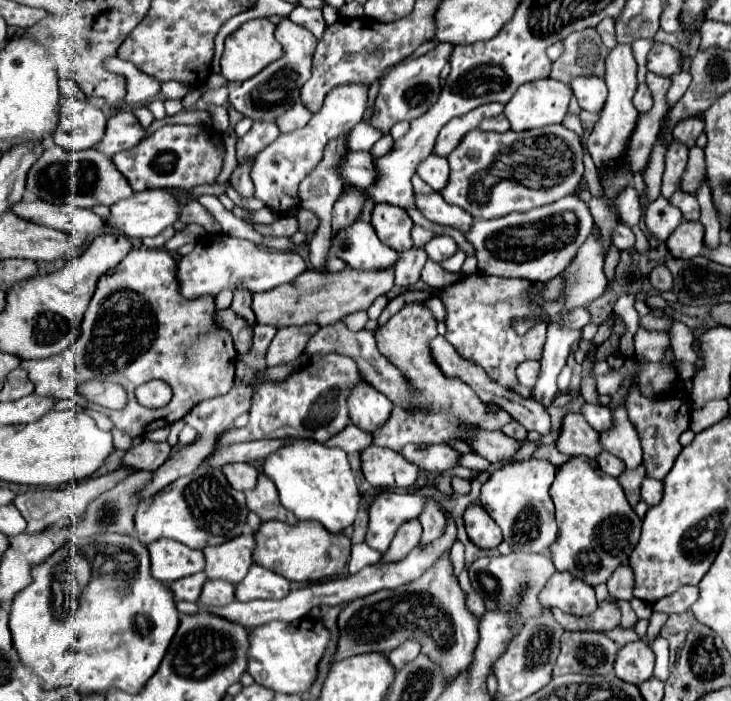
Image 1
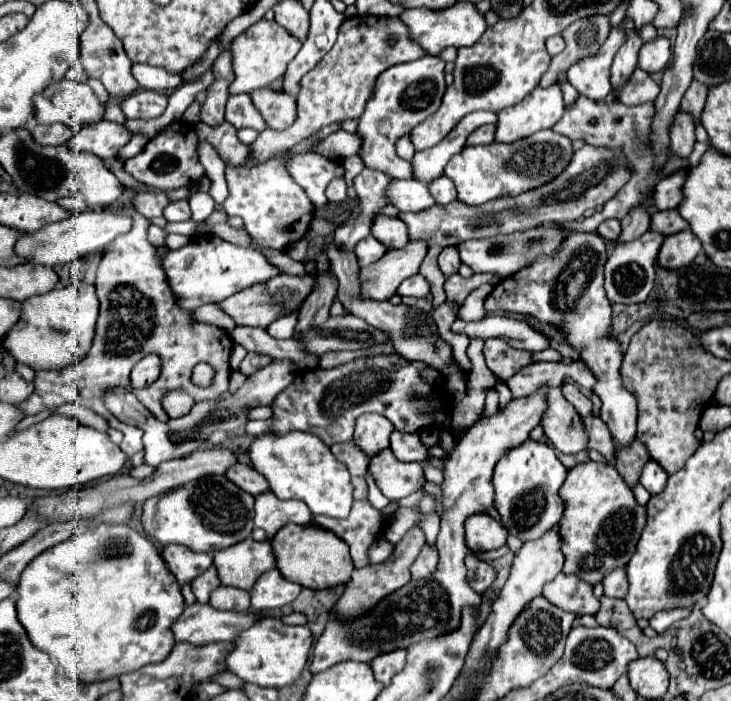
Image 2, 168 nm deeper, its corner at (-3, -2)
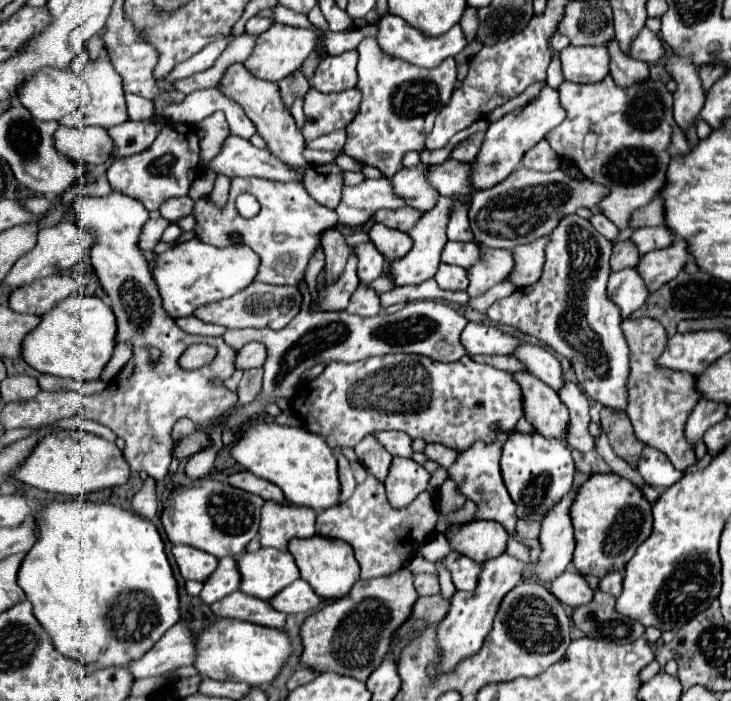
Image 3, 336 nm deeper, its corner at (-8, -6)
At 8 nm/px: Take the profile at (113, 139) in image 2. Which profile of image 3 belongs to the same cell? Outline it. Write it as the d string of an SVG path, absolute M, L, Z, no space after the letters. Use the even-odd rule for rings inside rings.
M60 126L56 130L56 148L86 168L104 164L114 152L114 140L104 128L74 130Z

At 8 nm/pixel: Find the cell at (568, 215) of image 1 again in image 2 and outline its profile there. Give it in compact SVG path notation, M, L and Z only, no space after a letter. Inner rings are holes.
M537 226L537 228L525 230L525 232L507 234L507 236L467 240L467 242L457 244L457 250L459 250L461 262L467 264L469 268L473 268L473 272L493 272L501 278L507 278L507 276L515 274L517 270L523 270L525 266L535 262L535 258L539 254L551 254L551 250L555 250L555 246L559 246L559 242L563 242L563 236L567 236L567 232L557 226Z

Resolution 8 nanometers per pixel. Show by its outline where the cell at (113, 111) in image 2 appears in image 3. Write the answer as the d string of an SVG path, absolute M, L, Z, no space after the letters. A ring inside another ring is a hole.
M102 52L98 62L88 62L86 70L84 70L84 80L92 90L92 102L76 112L72 112L70 116L62 118L58 124L60 126L70 126L70 128L88 128L88 126L102 126L102 128L112 128L116 124L122 124L128 120L126 114L126 104L124 104L124 90L122 90L122 80L120 76L114 72L108 54Z

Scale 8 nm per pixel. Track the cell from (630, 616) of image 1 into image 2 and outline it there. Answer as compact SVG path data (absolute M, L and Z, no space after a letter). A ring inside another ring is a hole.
M601 596L599 600L601 600L601 608L595 614L599 626L615 628L615 630L627 630L635 626L635 618L631 610L627 610L627 604L621 598Z

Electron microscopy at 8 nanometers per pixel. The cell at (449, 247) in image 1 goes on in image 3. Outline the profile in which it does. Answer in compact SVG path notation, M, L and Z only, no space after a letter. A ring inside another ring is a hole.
M440 262L434 280L436 280L438 286L444 288L444 290L466 290L466 288L468 288L466 270L460 268L460 266L448 266L448 264L444 264L444 262Z

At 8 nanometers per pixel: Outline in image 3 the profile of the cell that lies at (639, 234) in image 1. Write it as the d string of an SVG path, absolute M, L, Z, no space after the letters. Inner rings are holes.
M554 54L552 62L550 62L550 68L548 68L548 78L546 78L548 86L554 86L554 90L560 88L560 82L564 82L564 76L562 76L562 68L560 68L560 58Z

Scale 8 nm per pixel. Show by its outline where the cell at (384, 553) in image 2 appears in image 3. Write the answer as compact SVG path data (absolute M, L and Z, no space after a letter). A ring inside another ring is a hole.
M418 552L404 564L404 568L408 568L408 570L412 570L414 574L416 572L432 572L432 574L436 574L436 568L434 568L434 564L432 562L428 562L426 558L422 558Z

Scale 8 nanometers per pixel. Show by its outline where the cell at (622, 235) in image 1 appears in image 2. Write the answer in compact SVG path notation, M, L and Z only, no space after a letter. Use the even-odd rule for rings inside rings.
M605 220L599 224L597 228L597 234L603 236L605 240L615 240L619 236L619 230L621 230L621 224L619 220Z

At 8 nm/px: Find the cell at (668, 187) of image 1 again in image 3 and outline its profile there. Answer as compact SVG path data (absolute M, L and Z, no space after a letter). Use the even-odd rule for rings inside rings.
M678 56L668 58L668 70L678 84L678 90L674 94L674 120L682 128L682 132L688 132L706 98L698 78L698 70L688 60Z

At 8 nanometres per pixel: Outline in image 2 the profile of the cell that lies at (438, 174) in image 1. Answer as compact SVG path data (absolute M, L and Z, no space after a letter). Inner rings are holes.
M445 176L437 178L435 182L431 182L429 192L431 192L431 196L435 198L435 204L439 204L439 206L447 206L447 204L451 204L453 200L457 200L455 184L453 184L449 178L445 178Z

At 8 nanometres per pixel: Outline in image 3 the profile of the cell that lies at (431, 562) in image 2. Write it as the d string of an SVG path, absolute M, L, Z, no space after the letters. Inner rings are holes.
M418 574L418 576L414 578L414 588L416 588L418 596L438 594L438 592L440 592L438 576L436 576L436 574Z

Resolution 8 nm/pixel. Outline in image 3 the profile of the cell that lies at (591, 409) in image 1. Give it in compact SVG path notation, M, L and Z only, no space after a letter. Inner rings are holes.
M524 342L514 352L514 356L520 358L526 364L526 368L528 368L530 374L538 376L542 382L546 382L548 386L552 386L556 392L562 390L564 384L568 382L566 376L564 376L564 372L562 372L562 364L558 362L558 358L552 352L540 348L540 346L532 346L532 344Z

